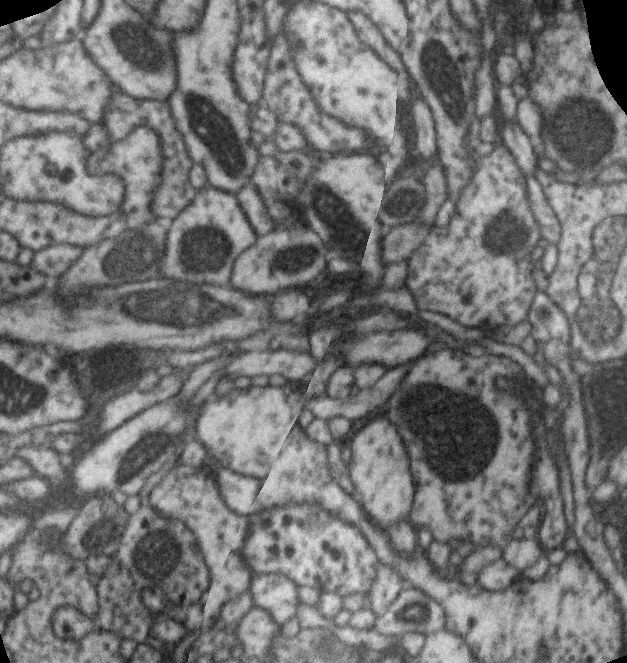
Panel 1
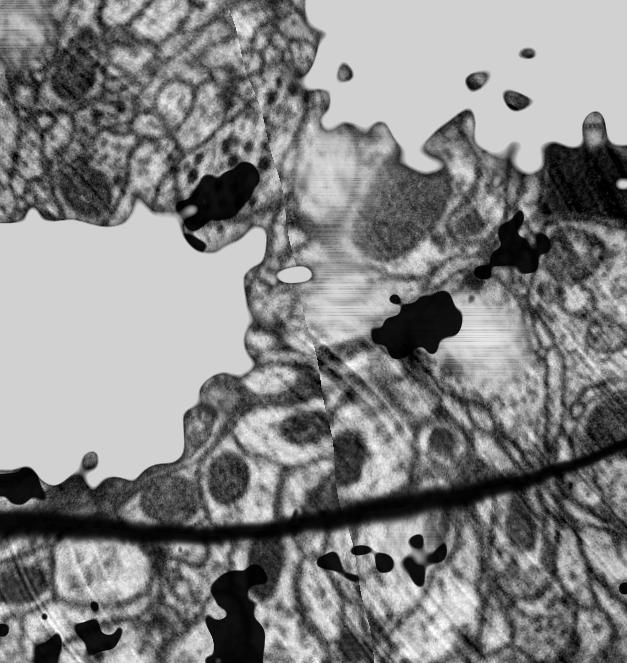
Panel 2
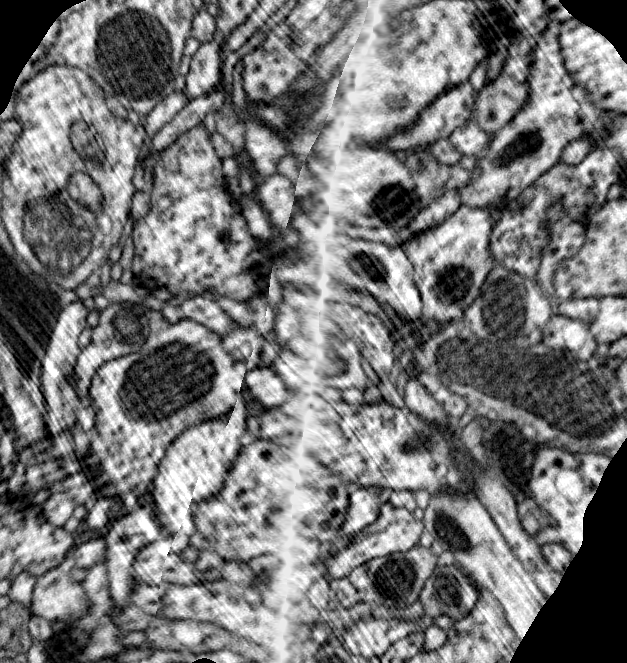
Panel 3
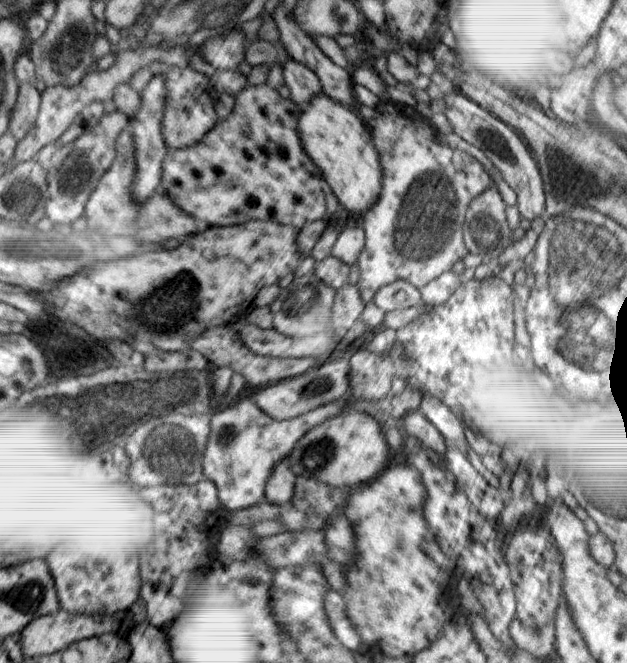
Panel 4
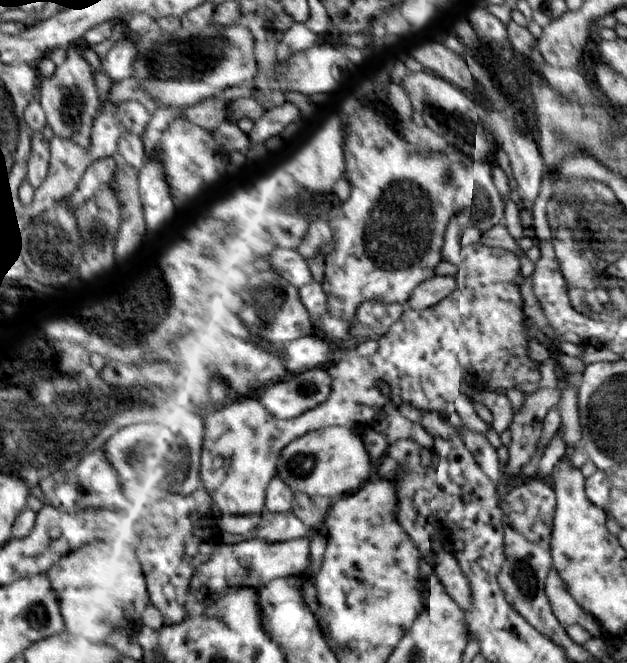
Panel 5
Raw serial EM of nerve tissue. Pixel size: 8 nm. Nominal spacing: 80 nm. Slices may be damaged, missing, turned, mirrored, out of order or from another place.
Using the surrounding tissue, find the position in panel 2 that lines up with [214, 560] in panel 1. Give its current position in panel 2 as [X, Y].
[134, 155]

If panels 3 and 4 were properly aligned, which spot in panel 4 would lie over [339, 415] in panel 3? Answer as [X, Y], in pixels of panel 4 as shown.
[266, 267]

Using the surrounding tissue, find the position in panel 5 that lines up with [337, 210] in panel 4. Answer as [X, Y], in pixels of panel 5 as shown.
[300, 201]

